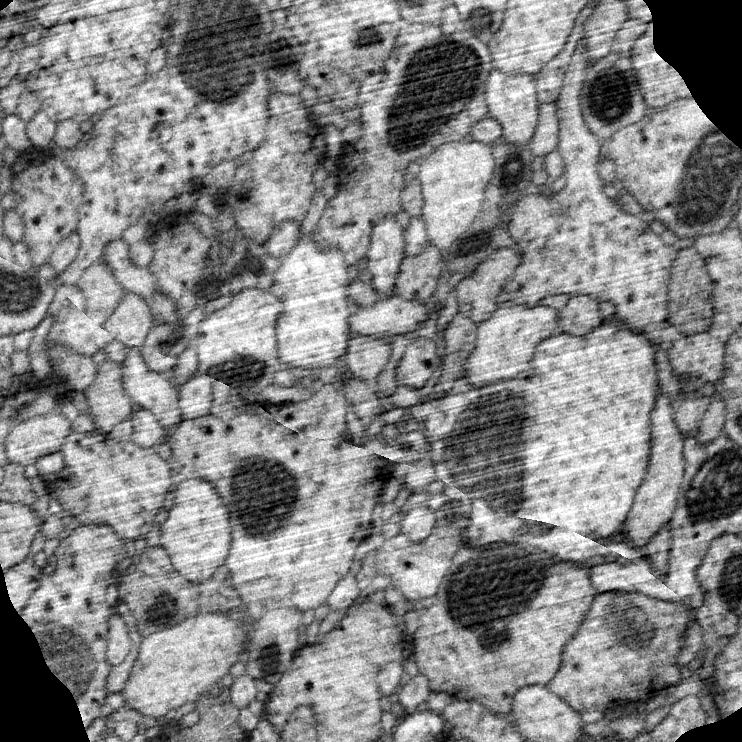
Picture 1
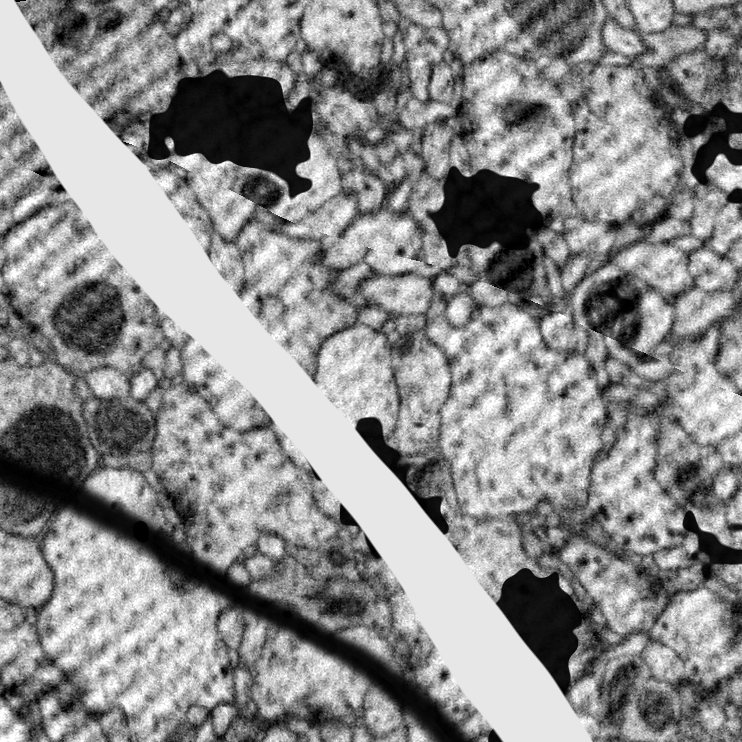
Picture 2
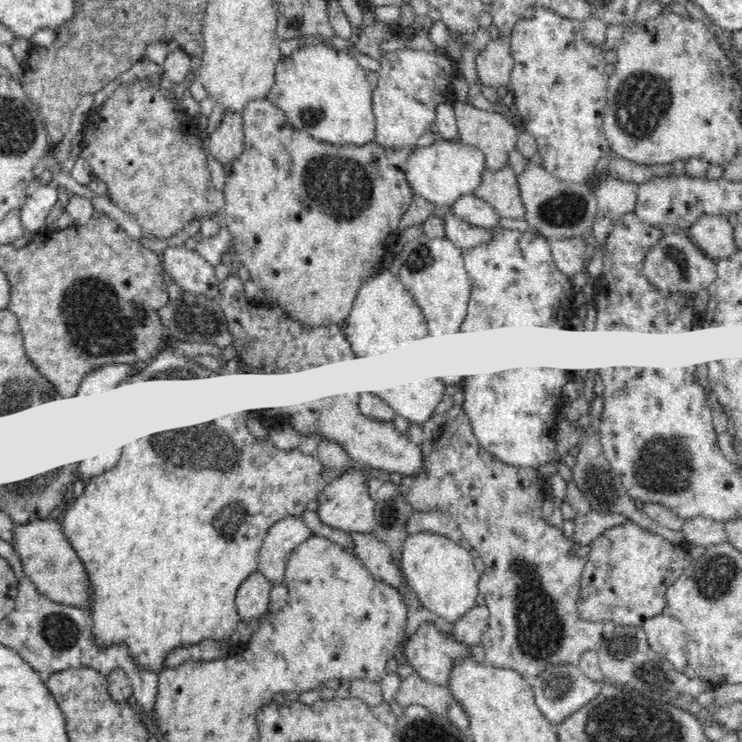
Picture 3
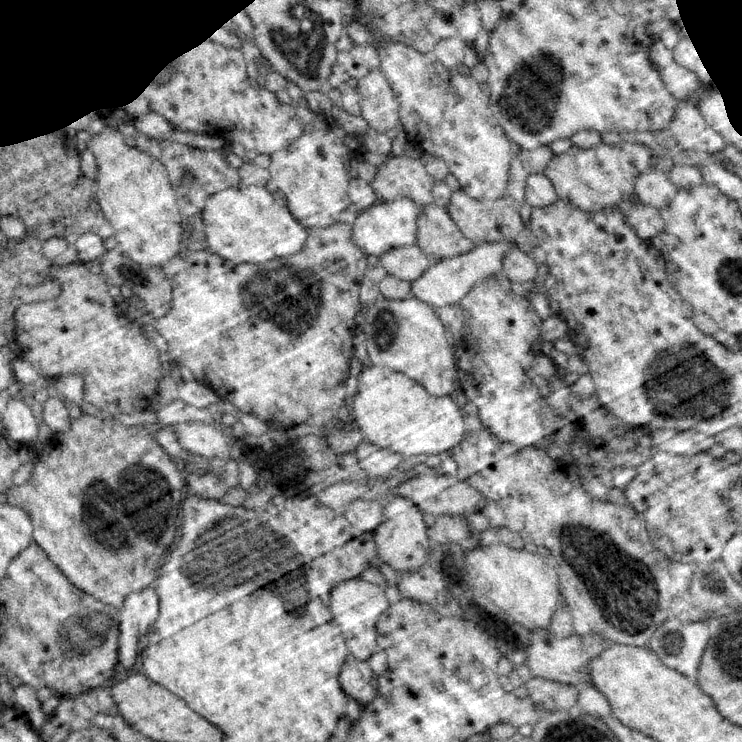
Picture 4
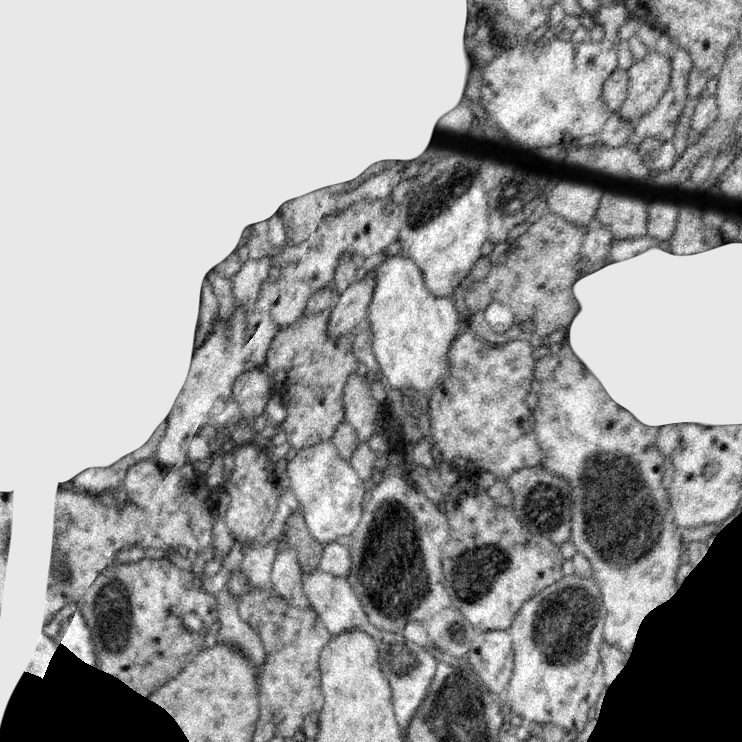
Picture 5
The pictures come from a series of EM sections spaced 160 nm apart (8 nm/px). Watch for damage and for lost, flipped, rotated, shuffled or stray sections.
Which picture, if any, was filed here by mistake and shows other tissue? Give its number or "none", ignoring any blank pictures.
none

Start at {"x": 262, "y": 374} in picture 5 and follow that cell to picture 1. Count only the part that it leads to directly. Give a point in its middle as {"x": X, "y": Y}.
{"x": 476, "y": 293}

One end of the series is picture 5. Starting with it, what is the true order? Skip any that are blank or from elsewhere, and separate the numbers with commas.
5, 1, 4, 3, 2

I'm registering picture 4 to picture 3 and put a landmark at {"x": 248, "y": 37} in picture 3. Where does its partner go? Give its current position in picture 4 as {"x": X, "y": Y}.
{"x": 143, "y": 212}

